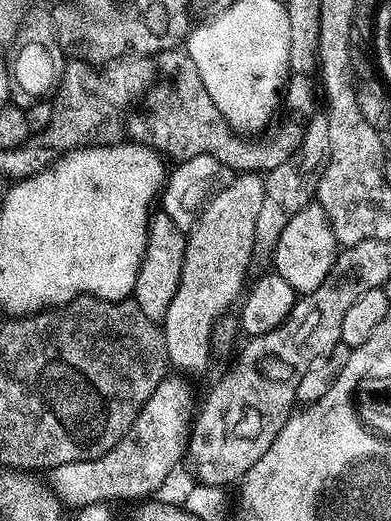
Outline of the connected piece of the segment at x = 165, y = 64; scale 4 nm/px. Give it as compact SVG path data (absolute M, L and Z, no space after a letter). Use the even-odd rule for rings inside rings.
M184 48L169 49L157 63L155 61L155 80L145 89L144 99L141 109L128 114L128 136L130 133L133 136L130 138L136 144L150 145L168 158L174 157L177 163L206 153L226 170L266 174L283 163L298 146L299 129L293 125L283 126L270 141L262 145L234 133L223 119L219 107L215 107L211 95L207 95L207 87L203 87L203 79Z

